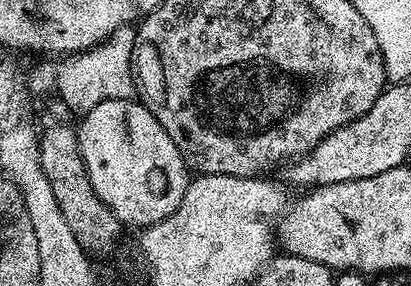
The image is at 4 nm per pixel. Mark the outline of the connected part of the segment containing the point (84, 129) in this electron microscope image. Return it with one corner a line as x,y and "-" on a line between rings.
132,99
102,101
102,105
90,109
90,113
79,120
78,134
90,185
94,185
94,193
111,209
114,217
120,219
121,224
128,226
129,223
135,229
143,229
170,217
170,213
182,205
190,172
166,129
162,129
160,122
143,103

